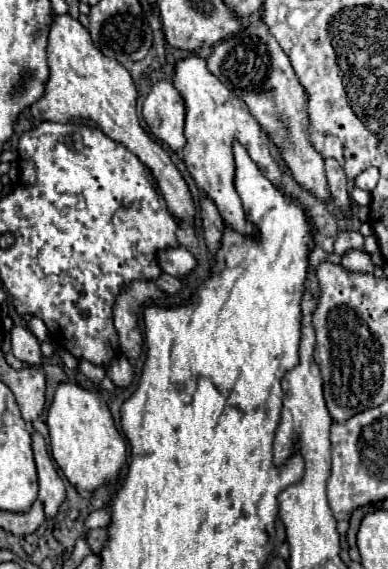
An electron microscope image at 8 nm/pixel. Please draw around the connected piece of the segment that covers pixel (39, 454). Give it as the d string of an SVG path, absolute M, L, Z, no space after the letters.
M33 433L33 453L37 463L37 473L39 473L39 501L45 507L45 517L53 519L57 515L59 505L65 499L65 485L59 479L55 463L47 453L45 441L39 433Z

